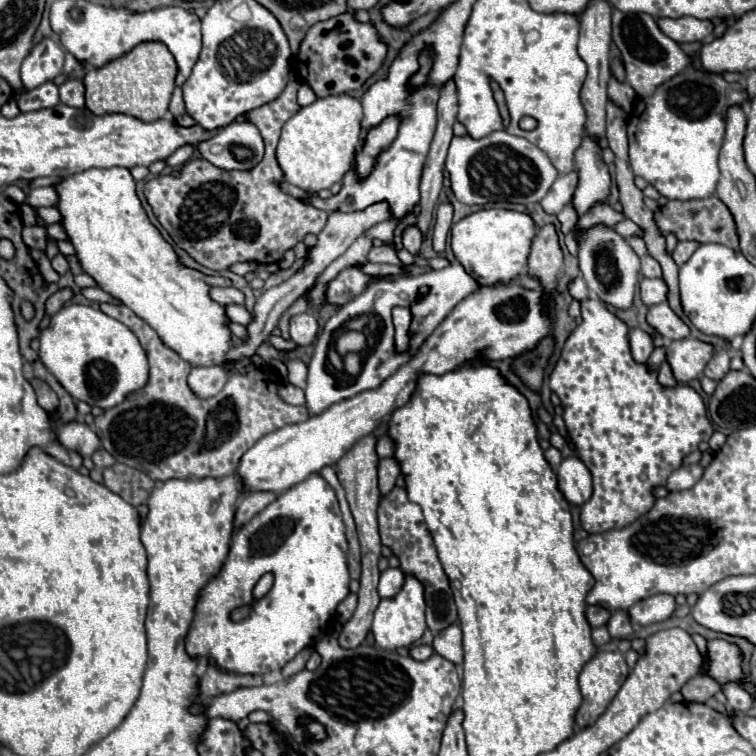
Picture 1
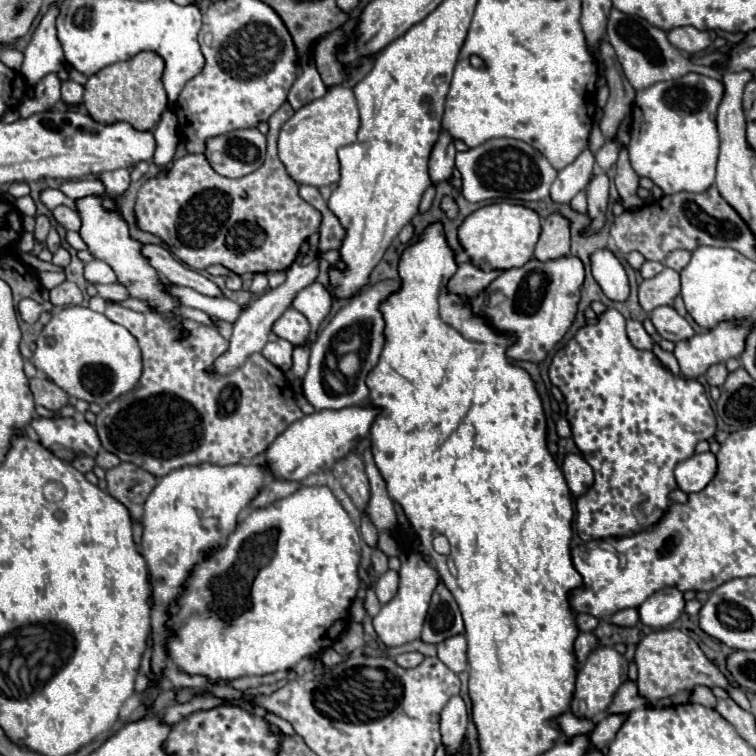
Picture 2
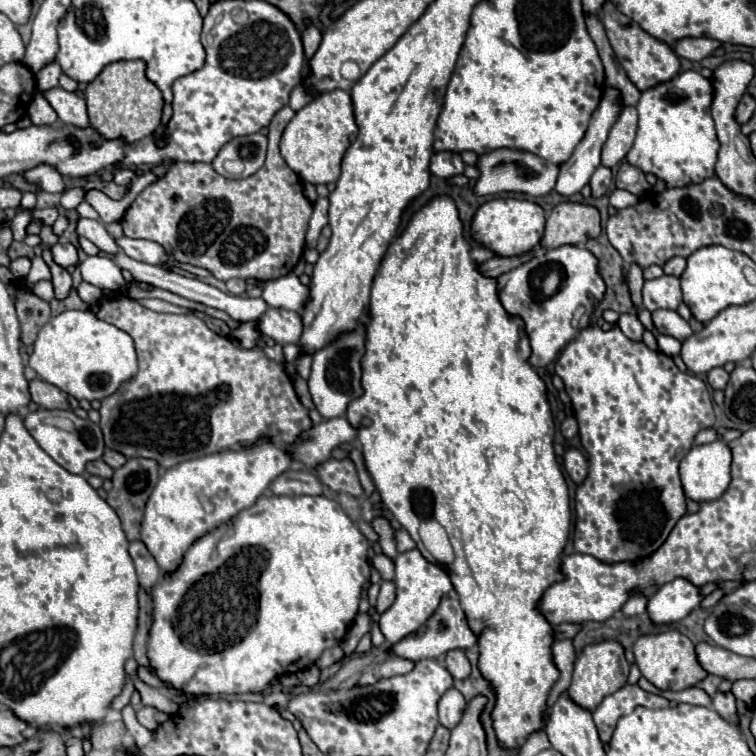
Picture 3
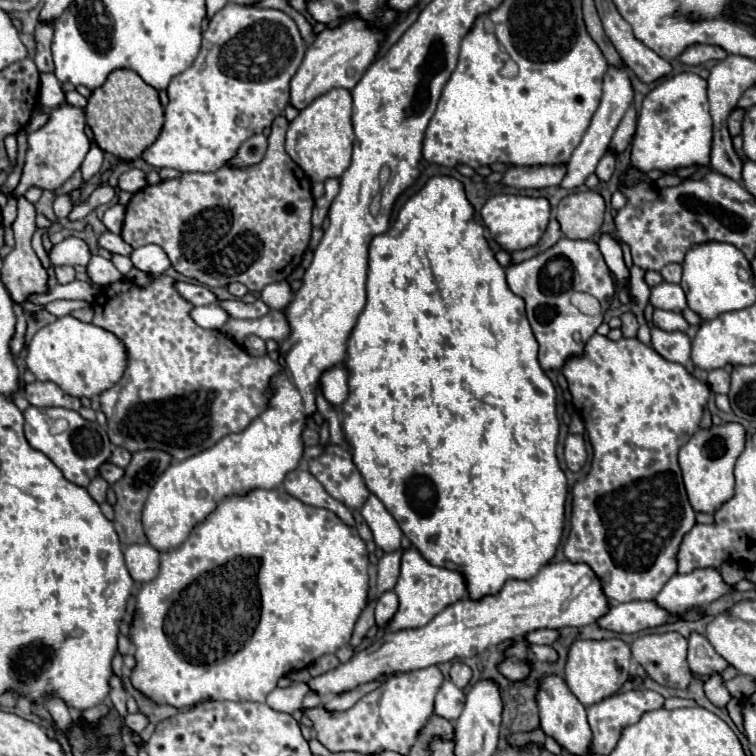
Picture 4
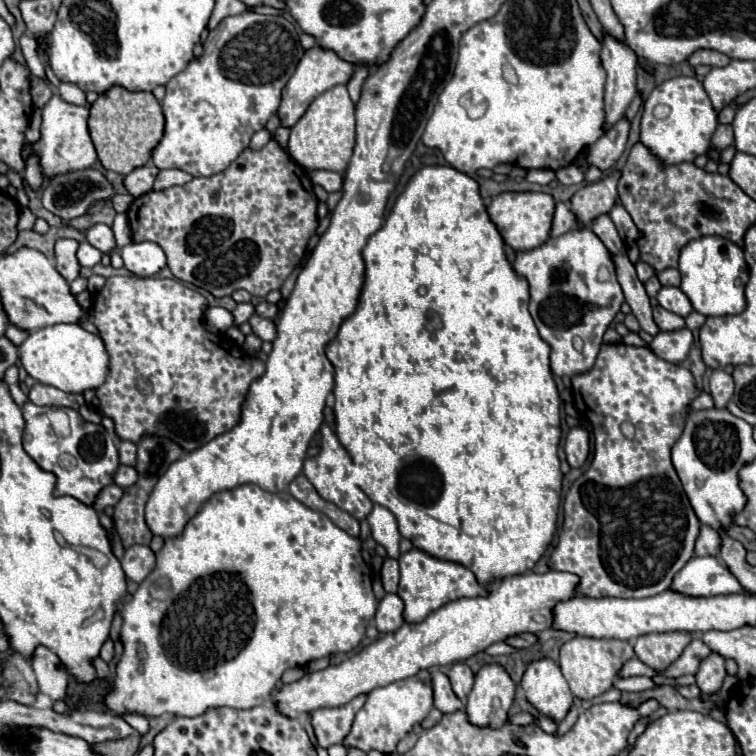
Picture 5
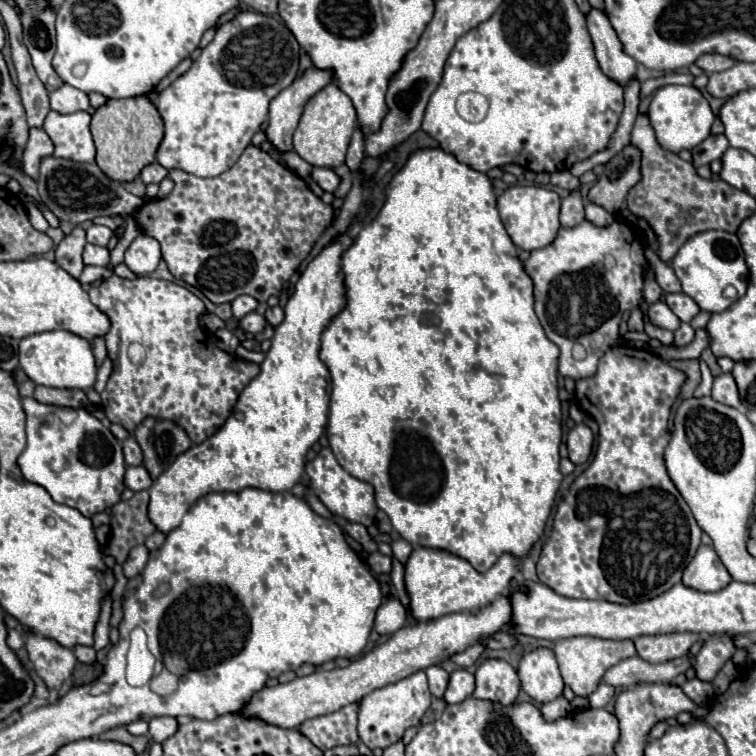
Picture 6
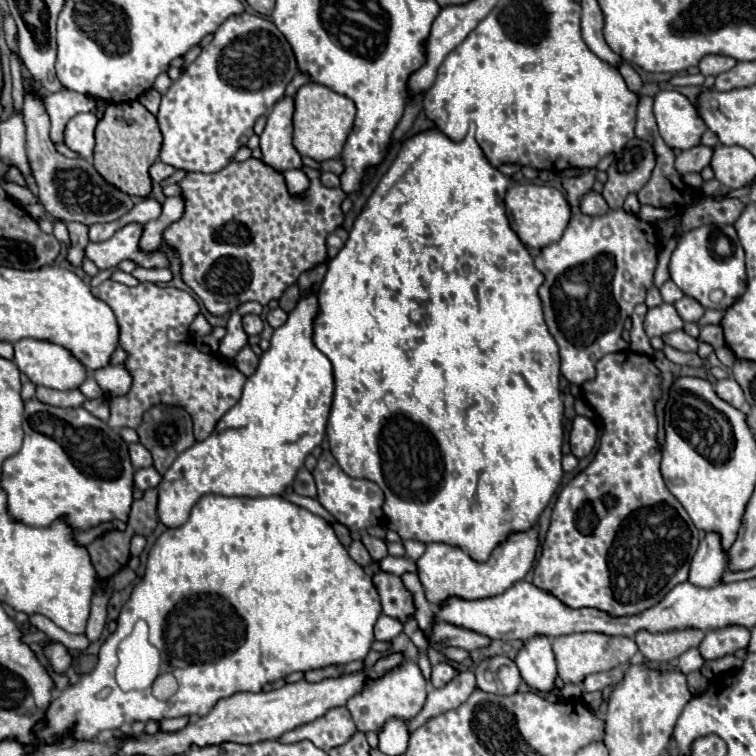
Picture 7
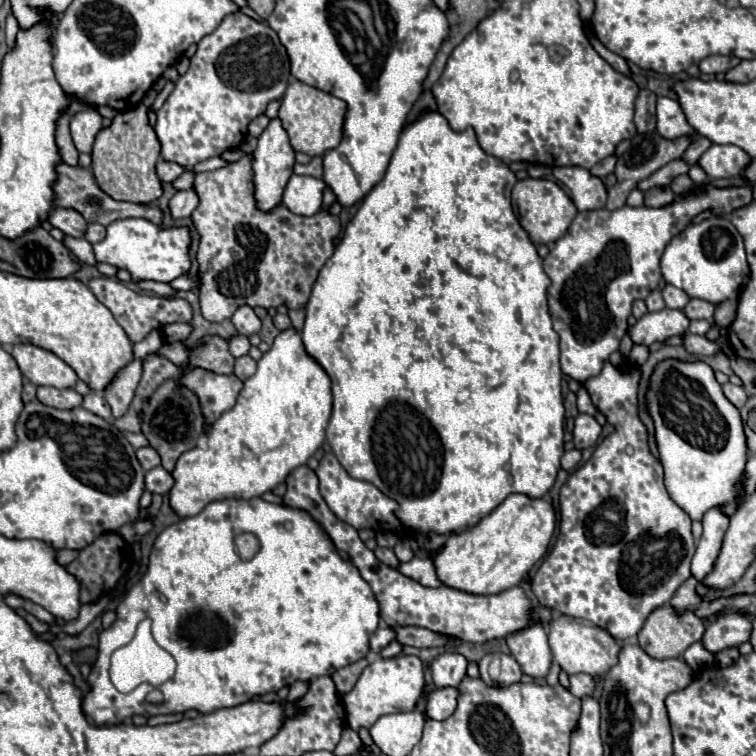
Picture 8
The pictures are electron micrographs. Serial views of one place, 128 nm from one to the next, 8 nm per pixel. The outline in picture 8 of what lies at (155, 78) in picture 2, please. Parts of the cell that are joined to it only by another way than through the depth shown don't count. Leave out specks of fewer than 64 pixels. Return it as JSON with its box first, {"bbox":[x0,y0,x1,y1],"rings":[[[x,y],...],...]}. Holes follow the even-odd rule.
{"bbox":[92,104,162,204],"rings":[[[138,104],[134,110],[118,112],[112,126],[98,132],[92,150],[92,172],[96,184],[114,200],[148,204],[162,196],[162,184],[156,176],[156,160],[160,154],[160,142],[148,124],[148,108]]]}

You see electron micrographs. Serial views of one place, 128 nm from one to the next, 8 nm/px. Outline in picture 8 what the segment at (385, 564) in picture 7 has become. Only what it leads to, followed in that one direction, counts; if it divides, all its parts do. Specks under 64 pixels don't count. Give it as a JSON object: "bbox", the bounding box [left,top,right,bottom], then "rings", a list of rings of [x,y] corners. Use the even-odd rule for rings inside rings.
{"bbox":[400,552,442,588],"rings":[[[430,552],[426,558],[418,558],[414,556],[410,562],[404,562],[400,564],[400,572],[416,582],[420,582],[422,586],[428,586],[428,588],[438,588],[442,586],[438,574],[436,574],[436,566],[434,566],[434,556],[436,552]]]}

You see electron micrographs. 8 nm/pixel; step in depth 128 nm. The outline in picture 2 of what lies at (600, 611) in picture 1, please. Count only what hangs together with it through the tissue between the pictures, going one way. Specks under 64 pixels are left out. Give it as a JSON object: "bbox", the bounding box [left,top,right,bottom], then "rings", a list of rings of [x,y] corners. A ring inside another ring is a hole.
{"bbox":[576,614,598,632],"rings":[[[580,614],[580,616],[576,616],[576,628],[578,628],[580,632],[592,632],[592,630],[596,628],[596,624],[598,624],[598,618],[594,618],[594,616],[590,616],[590,614]]]}

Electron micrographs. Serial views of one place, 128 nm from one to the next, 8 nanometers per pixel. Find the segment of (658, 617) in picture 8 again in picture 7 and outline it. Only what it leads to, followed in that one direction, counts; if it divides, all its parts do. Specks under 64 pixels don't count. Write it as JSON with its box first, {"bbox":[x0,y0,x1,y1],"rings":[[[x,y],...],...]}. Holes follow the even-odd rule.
{"bbox":[636,628,704,664],"rings":[[[696,628],[656,632],[656,634],[652,634],[648,630],[636,632],[636,644],[638,644],[642,656],[656,664],[676,660],[688,648],[698,646],[702,638],[704,638],[704,632],[696,630]]]}

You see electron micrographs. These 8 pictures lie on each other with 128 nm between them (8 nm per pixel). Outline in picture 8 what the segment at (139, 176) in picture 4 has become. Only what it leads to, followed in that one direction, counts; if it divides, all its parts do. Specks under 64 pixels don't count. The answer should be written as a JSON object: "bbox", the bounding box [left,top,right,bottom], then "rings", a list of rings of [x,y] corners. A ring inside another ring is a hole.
{"bbox":[156,158,184,182],"rings":[[[162,158],[156,164],[156,174],[162,182],[174,182],[182,172],[184,172],[184,168],[180,164],[172,164],[172,162],[166,162]]]}

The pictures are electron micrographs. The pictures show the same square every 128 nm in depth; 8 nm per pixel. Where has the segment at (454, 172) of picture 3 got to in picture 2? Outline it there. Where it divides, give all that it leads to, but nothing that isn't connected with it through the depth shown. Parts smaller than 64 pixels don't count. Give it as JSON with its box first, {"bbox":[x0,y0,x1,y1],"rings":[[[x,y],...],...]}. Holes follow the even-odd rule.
{"bbox":[430,132,456,182],"rings":[[[442,132],[438,142],[434,144],[434,150],[430,154],[430,178],[432,182],[442,182],[442,180],[448,180],[452,176],[452,170],[456,168],[454,166],[456,162],[456,148],[454,148],[454,140]]]}

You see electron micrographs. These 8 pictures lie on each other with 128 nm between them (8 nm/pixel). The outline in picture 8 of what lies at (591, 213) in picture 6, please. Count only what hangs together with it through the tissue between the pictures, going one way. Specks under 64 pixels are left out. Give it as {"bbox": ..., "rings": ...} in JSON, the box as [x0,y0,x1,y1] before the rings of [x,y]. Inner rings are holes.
{"bbox":[552,166,606,210],"rings":[[[562,166],[554,168],[552,174],[570,188],[572,200],[578,210],[598,210],[606,204],[606,186],[598,176],[592,176],[586,168],[580,166]]]}

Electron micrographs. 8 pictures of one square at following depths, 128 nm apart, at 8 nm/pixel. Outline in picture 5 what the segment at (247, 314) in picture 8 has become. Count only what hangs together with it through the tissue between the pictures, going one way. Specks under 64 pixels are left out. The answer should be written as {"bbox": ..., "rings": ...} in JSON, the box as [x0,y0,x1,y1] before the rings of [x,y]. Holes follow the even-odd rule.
{"bbox":[248,314,276,342],"rings":[[[252,314],[248,322],[250,322],[254,334],[256,334],[260,340],[270,340],[270,342],[272,342],[272,340],[276,338],[276,326],[274,326],[272,320],[262,318],[262,316],[258,316],[258,314]]]}

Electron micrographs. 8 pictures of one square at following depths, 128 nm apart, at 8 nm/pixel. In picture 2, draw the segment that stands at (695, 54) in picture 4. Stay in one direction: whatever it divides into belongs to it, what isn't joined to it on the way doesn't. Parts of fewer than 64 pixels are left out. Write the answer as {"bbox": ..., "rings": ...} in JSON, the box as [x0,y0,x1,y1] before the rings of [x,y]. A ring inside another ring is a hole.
{"bbox":[668,26,710,54],"rings":[[[684,26],[684,28],[674,28],[668,32],[668,38],[670,42],[678,48],[678,50],[684,50],[684,52],[690,52],[690,54],[696,54],[696,52],[702,52],[710,46],[710,34],[708,32],[702,32],[702,30],[696,30],[692,26]]]}

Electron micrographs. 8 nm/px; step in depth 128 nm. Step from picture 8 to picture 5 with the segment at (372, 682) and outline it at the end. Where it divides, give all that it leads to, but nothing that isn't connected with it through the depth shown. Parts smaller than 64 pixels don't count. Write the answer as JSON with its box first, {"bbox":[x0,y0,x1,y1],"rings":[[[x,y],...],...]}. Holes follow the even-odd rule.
{"bbox":[346,670,432,754],"rings":[[[420,670],[416,676],[392,682],[384,688],[376,688],[368,694],[366,704],[356,714],[350,734],[346,736],[346,744],[358,750],[378,750],[382,754],[390,754],[396,750],[400,738],[404,738],[414,724],[422,722],[432,708],[432,684],[430,672]]]}

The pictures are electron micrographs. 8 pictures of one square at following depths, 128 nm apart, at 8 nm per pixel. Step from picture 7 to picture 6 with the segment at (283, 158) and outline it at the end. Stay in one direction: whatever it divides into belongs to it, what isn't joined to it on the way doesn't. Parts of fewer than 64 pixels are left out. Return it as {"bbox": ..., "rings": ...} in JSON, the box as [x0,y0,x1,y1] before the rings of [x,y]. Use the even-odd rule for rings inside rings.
{"bbox":[266,68,332,152],"rings":[[[310,68],[302,76],[298,76],[286,90],[282,90],[272,102],[270,102],[270,116],[268,116],[268,128],[266,138],[278,152],[292,152],[292,134],[298,126],[298,120],[302,116],[304,104],[322,90],[328,82],[332,82],[332,76],[328,70],[316,70]]]}

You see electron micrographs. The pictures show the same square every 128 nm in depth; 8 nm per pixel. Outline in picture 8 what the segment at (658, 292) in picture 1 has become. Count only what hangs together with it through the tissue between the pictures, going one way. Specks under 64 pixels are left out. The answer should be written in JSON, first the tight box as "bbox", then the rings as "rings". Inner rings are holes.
{"bbox":[684,298,714,320],"rings":[[[692,298],[686,308],[684,308],[684,314],[690,318],[690,320],[696,320],[696,318],[704,318],[704,320],[710,320],[714,316],[714,304],[706,302],[706,300],[698,300],[698,298]]]}

